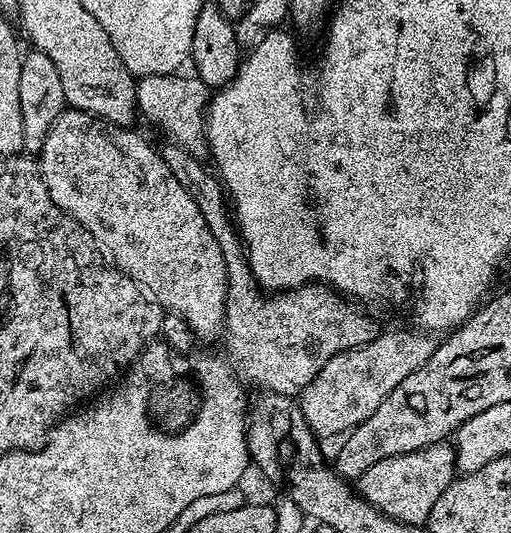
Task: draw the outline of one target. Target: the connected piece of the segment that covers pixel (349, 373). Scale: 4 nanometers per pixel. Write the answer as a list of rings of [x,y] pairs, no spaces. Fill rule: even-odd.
[[[392,331],[377,334],[372,342],[338,353],[320,369],[320,373],[300,392],[300,406],[315,435],[345,436],[372,417],[384,398],[396,389],[408,373],[420,369],[434,352],[435,340],[429,334],[415,331]]]

